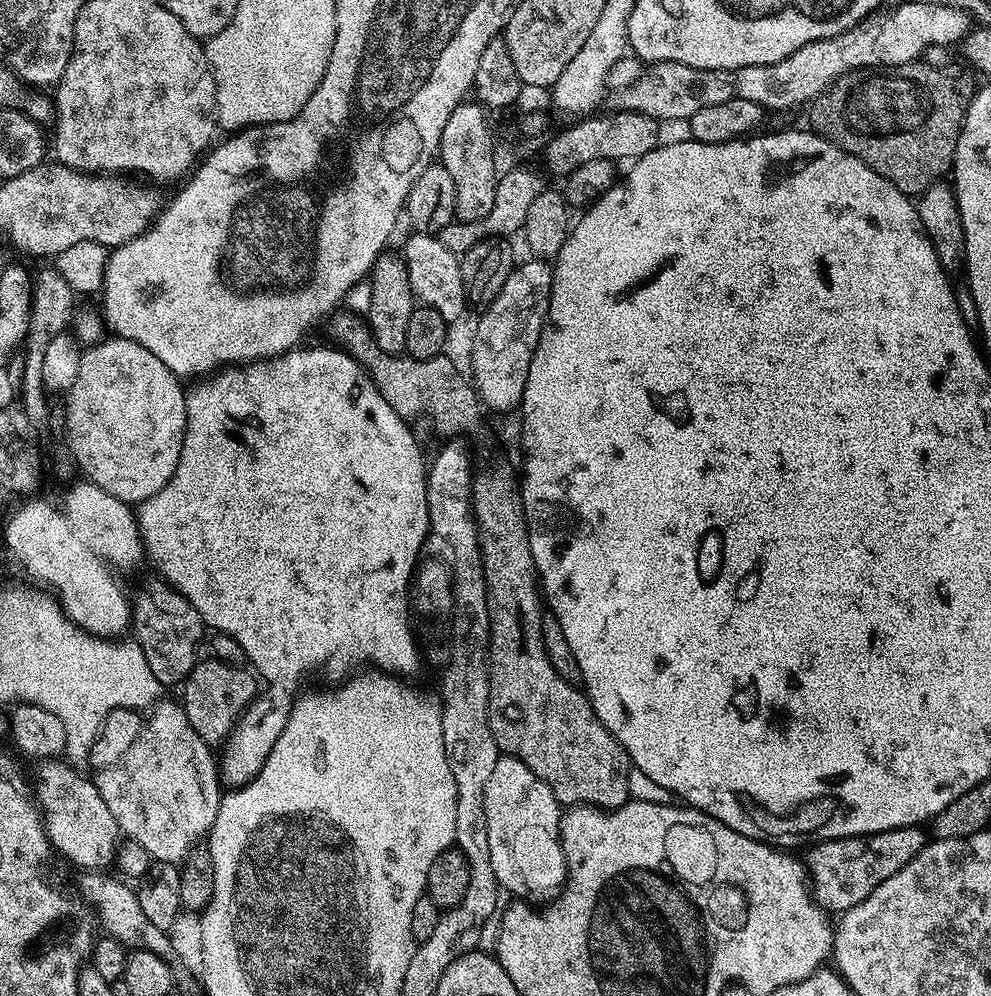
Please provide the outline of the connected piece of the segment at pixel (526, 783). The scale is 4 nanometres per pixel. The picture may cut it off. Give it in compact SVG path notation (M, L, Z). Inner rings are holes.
M501 755L500 760L490 770L490 782L484 787L484 809L486 810L486 838L490 838L490 866L494 866L496 881L505 893L513 892L513 897L523 898L528 902L551 902L560 895L568 879L568 867L565 852L560 840L560 818L562 805L556 796L518 758Z

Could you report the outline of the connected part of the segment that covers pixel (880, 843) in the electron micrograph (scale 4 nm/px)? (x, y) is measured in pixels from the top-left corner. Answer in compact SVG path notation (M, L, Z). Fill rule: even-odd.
M906 826L882 830L869 836L822 840L811 845L807 849L806 867L817 904L829 914L843 914L858 906L858 902L870 898L870 894L874 894L874 890L878 890L886 878L898 874L898 870L902 870L902 866L906 866L906 862L910 862L929 843L929 833L924 831L920 826Z

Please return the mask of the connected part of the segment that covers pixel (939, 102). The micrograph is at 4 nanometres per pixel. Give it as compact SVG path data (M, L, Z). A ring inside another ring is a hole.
M925 62L899 64L883 70L861 70L850 72L837 80L831 88L811 101L811 131L826 138L834 146L846 150L854 158L861 160L870 170L882 174L905 197L916 198L931 184L947 177L952 170L952 159L960 131L964 125L964 115L972 103L974 87L968 80L947 76L940 68L931 68Z

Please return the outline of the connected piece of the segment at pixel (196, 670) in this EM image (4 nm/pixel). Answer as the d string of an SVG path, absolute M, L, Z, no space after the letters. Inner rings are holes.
M215 658L201 659L193 666L192 673L182 685L184 700L182 707L186 718L190 718L190 726L194 726L194 734L202 738L210 746L220 746L228 739L228 735L236 729L240 715L249 704L257 699L256 684L258 680L251 671L234 664L223 664Z

